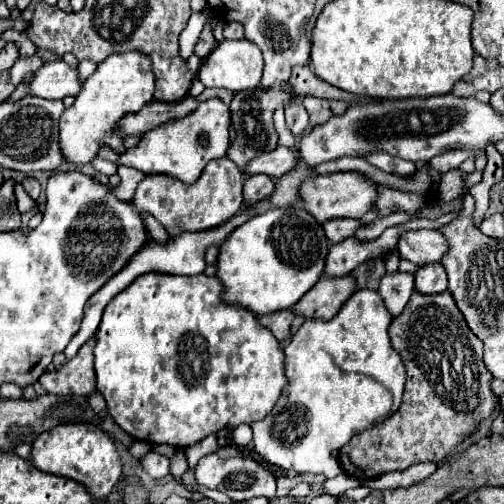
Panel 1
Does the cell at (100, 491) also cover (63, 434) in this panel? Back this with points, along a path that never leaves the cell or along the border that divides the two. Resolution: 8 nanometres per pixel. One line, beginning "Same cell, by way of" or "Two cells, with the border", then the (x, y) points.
Same cell, by way of (94, 488), (71, 472)

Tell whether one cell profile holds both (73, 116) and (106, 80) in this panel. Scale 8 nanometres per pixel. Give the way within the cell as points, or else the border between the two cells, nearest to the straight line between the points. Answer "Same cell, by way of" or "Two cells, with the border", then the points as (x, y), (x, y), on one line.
Same cell, by way of (93, 107)

